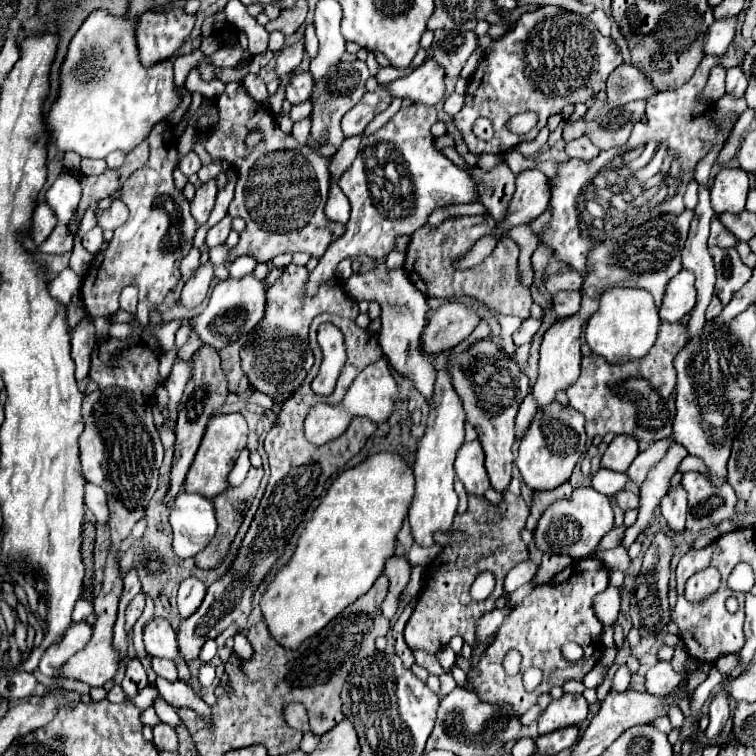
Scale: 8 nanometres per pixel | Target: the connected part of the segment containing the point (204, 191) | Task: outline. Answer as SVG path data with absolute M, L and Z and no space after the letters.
M216 178L208 180L206 184L202 184L198 190L196 190L196 196L192 200L192 216L198 220L198 224L204 224L216 204L216 194L218 194L218 188L216 188Z

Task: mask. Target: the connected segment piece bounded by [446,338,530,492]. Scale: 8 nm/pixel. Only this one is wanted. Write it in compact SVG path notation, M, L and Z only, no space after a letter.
M492 338L474 342L468 350L460 354L450 354L446 360L446 370L450 372L452 386L460 394L466 422L470 422L486 454L486 472L494 490L504 492L512 478L512 444L514 444L514 418L518 406L528 396L528 376L522 372L516 358L508 356Z

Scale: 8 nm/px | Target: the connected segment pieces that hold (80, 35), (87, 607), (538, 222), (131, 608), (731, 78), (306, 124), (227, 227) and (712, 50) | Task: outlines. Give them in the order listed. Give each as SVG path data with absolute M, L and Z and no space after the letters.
M94 10L70 40L62 62L58 96L44 114L44 120L48 140L54 142L60 152L76 152L82 158L106 158L114 150L130 152L148 136L152 126L162 122L178 104L180 98L174 88L172 62L144 68L138 60L138 46L132 42L132 18L116 16L108 10Z
M78 600L76 602L76 608L74 608L74 612L72 612L72 618L74 618L74 622L84 622L90 614L92 614L92 604L90 602L86 602L86 600Z
M548 208L548 210L546 210L546 212L542 212L538 218L534 218L534 220L532 220L528 226L530 226L530 228L532 228L532 232L534 232L534 234L540 238L540 234L544 232L546 224L550 222L550 218L552 218L552 208Z
M140 592L140 594L128 604L128 608L126 608L126 626L128 626L128 632L132 630L134 622L142 616L142 610L144 610L144 594Z
M732 66L728 70L728 76L726 76L726 94L742 96L746 92L746 86L748 86L748 80L746 80L742 68L740 66Z
M304 118L304 120L300 120L300 122L296 122L296 124L294 124L292 138L294 138L298 144L302 144L302 146L310 146L310 144L308 144L310 124L312 124L312 120L310 120L310 118Z
M226 216L214 228L210 228L210 232L206 236L206 246L212 248L212 246L218 246L218 244L224 244L230 232L232 232L232 218Z
M722 18L716 20L706 36L704 36L704 52L706 54L724 54L734 40L734 34L738 30L738 18Z

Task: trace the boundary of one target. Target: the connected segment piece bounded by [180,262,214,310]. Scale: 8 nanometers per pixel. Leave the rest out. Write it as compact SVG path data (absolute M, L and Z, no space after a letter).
M212 262L200 264L200 268L196 270L196 274L184 284L182 288L182 296L180 296L180 304L188 310L194 310L196 306L202 304L202 300L206 298L210 280L212 280L214 272L212 272Z

